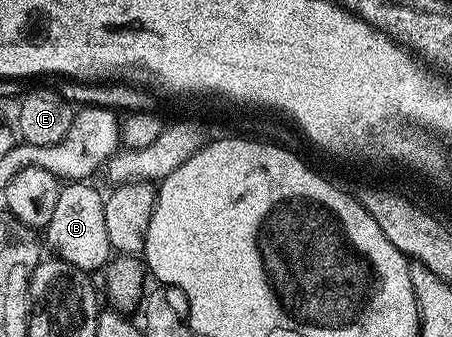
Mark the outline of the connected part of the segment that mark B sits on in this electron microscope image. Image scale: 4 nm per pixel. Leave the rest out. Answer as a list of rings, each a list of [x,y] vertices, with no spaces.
[[[89,181],[70,182],[63,185],[60,200],[52,220],[44,228],[44,242],[51,246],[53,257],[62,258],[68,264],[87,272],[101,271],[111,261],[112,251],[108,232],[104,228],[104,194]]]

